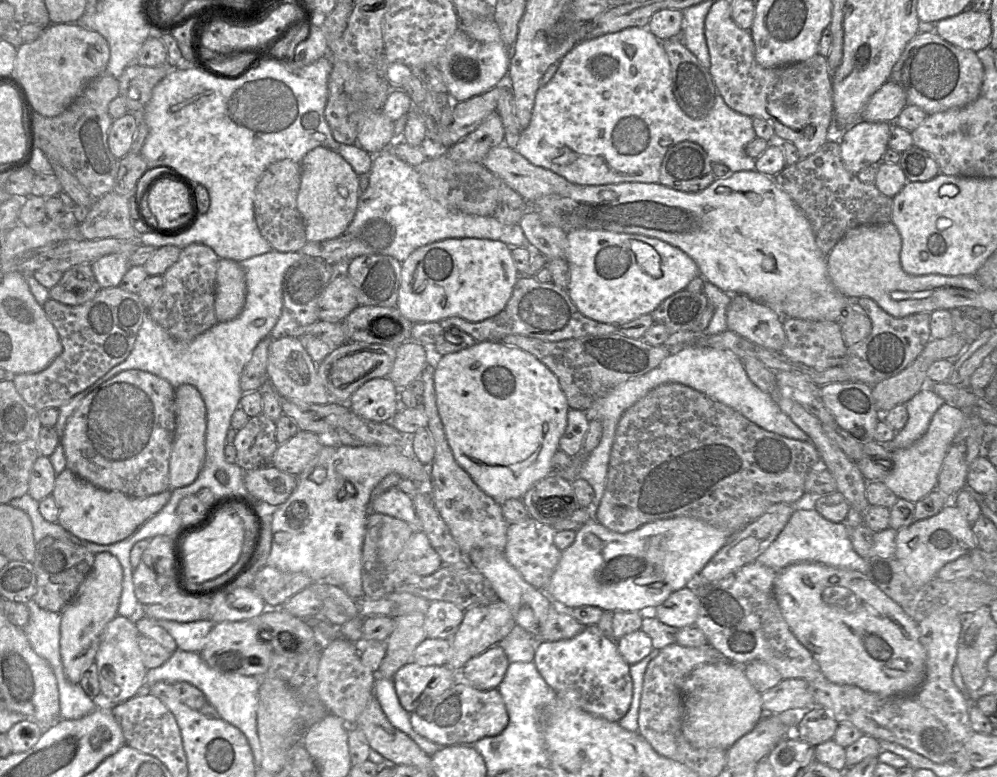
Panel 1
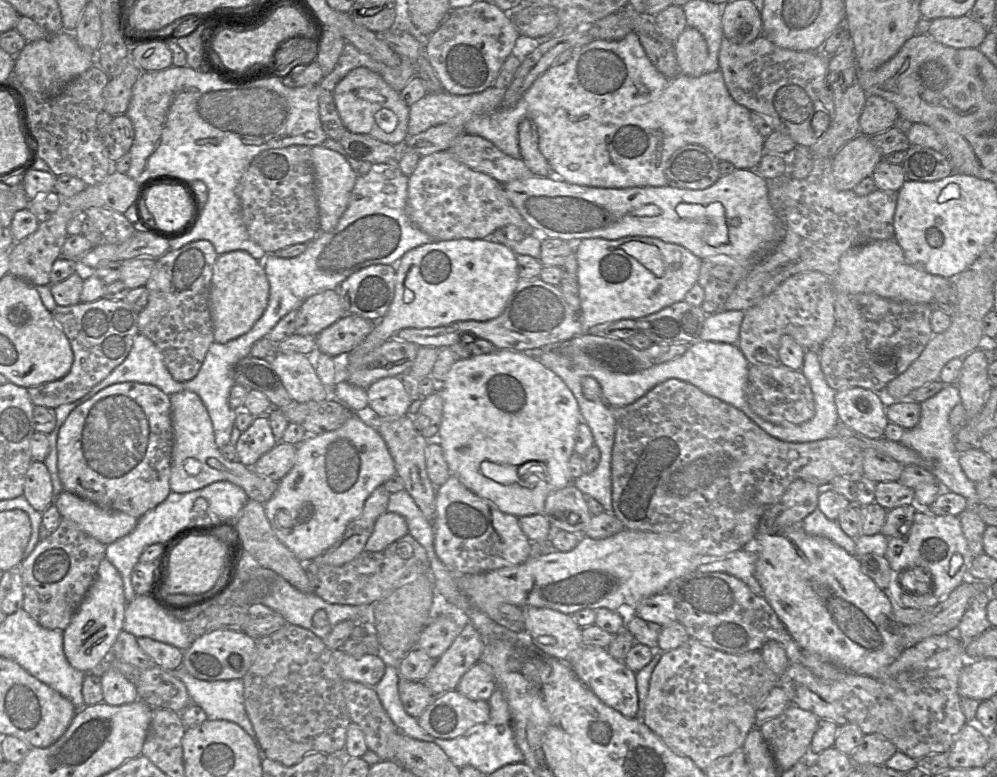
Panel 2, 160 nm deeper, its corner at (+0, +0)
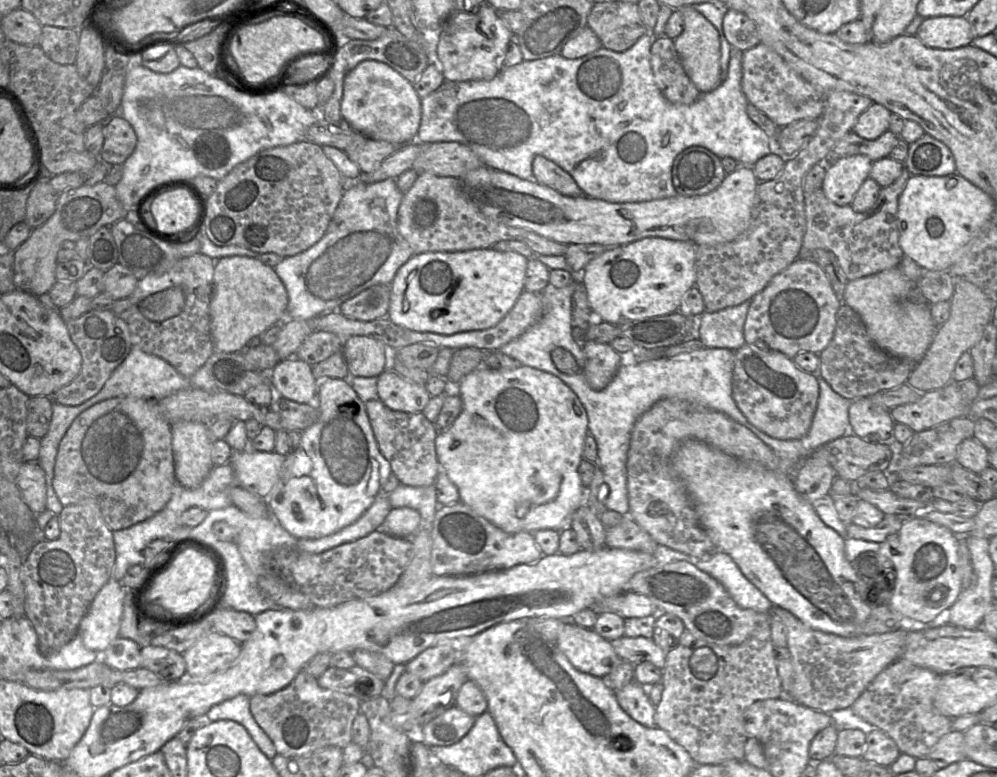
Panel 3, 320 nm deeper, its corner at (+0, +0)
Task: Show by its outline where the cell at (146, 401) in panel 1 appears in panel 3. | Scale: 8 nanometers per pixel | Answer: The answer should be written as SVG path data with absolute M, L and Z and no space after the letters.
M114 397L92 405L74 419L60 442L54 467L53 487L63 507L77 504L84 499L96 499L108 527L112 531L116 531L129 528L134 524L150 518L167 504L171 498L173 486L176 481L172 451L172 429L171 425L160 412L158 400L152 398Z

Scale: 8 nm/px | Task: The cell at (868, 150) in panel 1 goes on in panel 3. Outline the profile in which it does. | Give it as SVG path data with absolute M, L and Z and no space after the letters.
M853 155L832 162L826 167L822 189L833 203L850 205L867 178L874 161L865 155Z

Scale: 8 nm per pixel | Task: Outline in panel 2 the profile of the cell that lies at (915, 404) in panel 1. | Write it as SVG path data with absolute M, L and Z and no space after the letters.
M946 385L938 394L920 403L921 413L915 427L905 430L900 443L919 453L930 462L930 471L943 490L963 496L970 506L978 506L976 485L964 474L959 464L960 453L956 449L955 432L949 423L951 410L961 401L956 385Z

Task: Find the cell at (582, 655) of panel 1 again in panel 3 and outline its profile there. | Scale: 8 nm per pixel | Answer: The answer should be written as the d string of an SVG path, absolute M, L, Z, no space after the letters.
M632 681L620 690L614 691L619 706L633 720L643 726L652 728L655 724L656 707L649 700L647 689Z

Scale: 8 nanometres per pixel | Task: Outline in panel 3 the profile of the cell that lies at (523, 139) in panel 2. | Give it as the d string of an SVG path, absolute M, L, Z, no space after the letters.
M537 155L532 162L533 177L539 184L545 185L568 197L584 195L573 177L549 159Z

